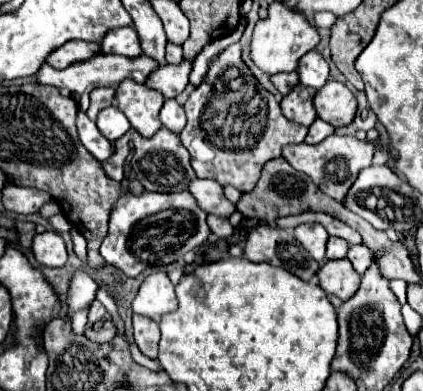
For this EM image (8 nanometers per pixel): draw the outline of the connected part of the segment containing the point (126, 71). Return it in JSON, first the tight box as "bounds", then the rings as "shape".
{"bounds":[36,55,160,111],"shape":[[[102,55],[102,57],[94,57],[94,61],[84,61],[82,65],[72,65],[70,69],[62,69],[62,71],[54,69],[50,65],[44,65],[36,77],[44,85],[54,85],[58,89],[68,89],[70,93],[80,95],[80,101],[78,101],[80,111],[86,111],[88,109],[88,95],[90,95],[92,89],[96,89],[96,87],[116,87],[128,77],[136,79],[138,83],[144,83],[148,79],[148,75],[158,67],[160,67],[160,63],[150,59],[148,55],[140,55],[138,59],[126,59],[122,55]]]}

